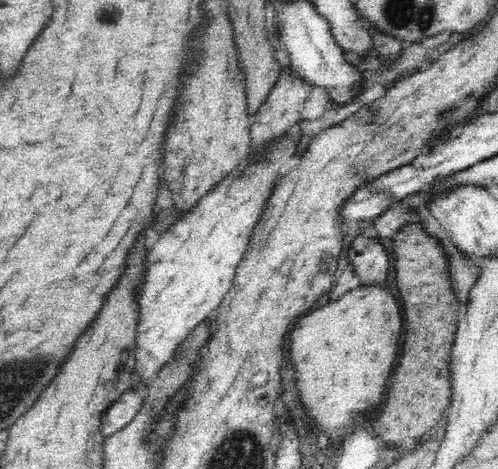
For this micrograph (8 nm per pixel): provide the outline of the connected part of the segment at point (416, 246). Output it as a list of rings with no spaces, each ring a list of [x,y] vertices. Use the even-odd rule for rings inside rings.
[[[408,223],[394,237],[394,254],[396,254],[396,270],[398,274],[398,288],[406,308],[406,338],[402,346],[402,356],[398,358],[398,366],[388,382],[384,402],[376,422],[370,422],[370,428],[377,437],[386,443],[389,452],[402,447],[406,438],[422,440],[434,431],[444,420],[454,394],[452,384],[452,358],[450,356],[457,331],[457,316],[461,301],[455,295],[447,271],[446,255],[436,239],[430,237],[418,223]]]

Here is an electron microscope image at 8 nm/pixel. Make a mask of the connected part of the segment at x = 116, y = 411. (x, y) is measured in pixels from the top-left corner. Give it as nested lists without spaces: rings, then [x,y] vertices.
[[[129,389],[118,400],[114,401],[102,419],[102,433],[108,437],[124,429],[138,414],[146,398],[146,390]]]

